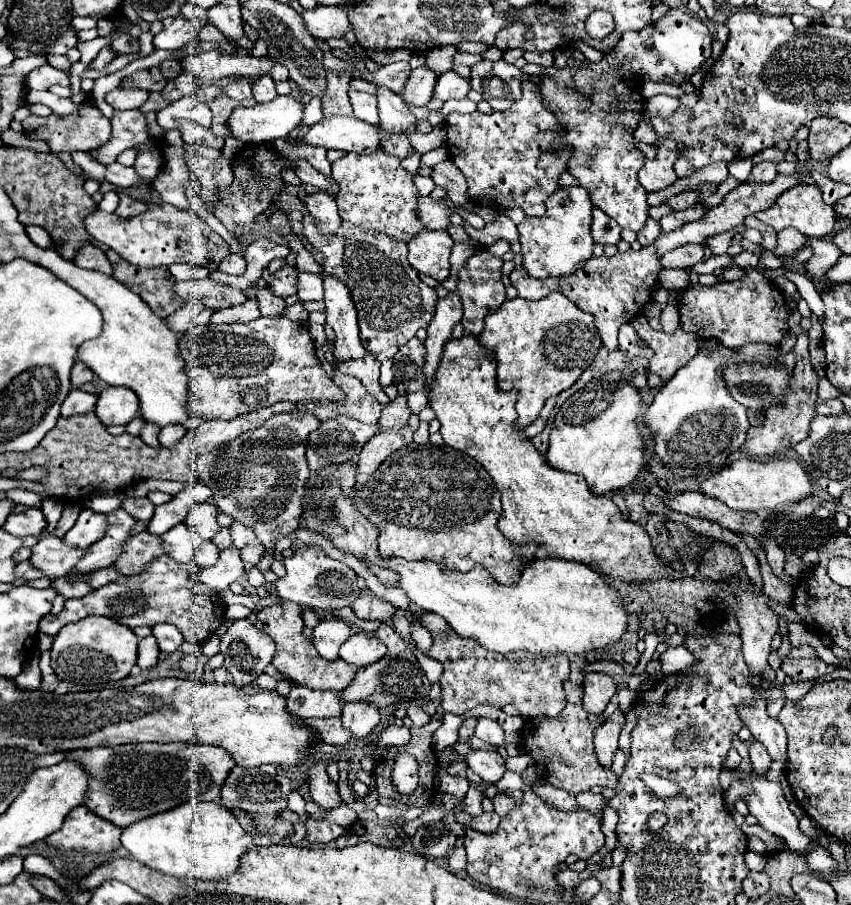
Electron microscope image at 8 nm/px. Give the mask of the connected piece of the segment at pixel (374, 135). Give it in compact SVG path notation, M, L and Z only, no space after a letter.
M356 117L322 119L304 133L304 141L326 149L340 149L354 153L370 153L382 147L378 127L366 125L366 121L358 121Z

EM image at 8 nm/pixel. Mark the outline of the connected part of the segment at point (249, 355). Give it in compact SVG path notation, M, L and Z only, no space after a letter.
M284 315L258 317L250 323L232 325L204 325L190 327L180 339L180 353L186 361L188 375L188 409L198 419L234 419L270 407L276 401L342 401L342 391L332 383L322 365L314 357L314 343L310 331L302 323L294 323Z

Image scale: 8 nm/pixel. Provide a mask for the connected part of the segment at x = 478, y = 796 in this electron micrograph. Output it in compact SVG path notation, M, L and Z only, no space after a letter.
M470 787L470 791L468 791L468 793L466 793L466 797L464 797L464 813L468 813L470 817L480 815L480 813L482 813L482 805L480 805L482 797L484 797L484 793L482 793L482 791L478 791L478 789Z

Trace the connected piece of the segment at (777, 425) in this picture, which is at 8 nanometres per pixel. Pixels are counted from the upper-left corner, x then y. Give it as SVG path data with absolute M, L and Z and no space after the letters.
M800 335L792 351L798 355L798 365L796 371L790 377L790 385L784 397L782 405L774 405L766 409L764 421L758 427L750 427L746 433L746 441L742 445L742 453L752 455L752 457L774 457L782 451L788 451L794 443L802 441L808 437L810 431L810 421L816 417L814 405L818 401L818 375L812 371L810 365L810 354L808 350L809 340L806 335Z

